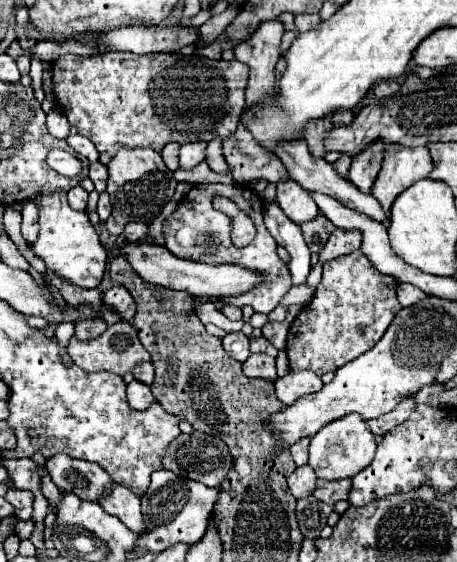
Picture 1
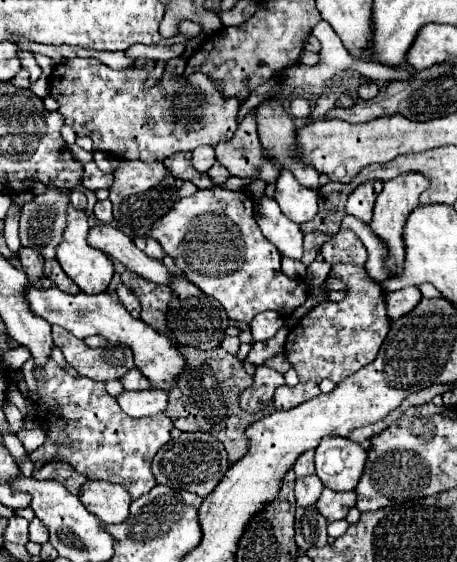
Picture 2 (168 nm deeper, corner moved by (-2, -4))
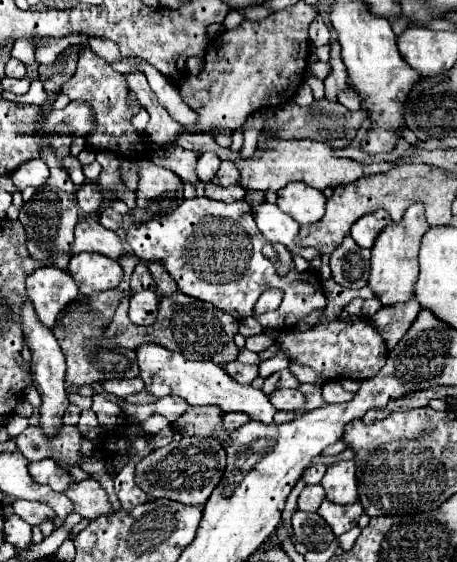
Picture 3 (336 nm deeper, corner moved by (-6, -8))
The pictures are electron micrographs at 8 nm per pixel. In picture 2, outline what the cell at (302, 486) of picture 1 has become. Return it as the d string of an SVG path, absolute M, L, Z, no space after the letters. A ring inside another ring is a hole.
M316 474L296 478L296 504L298 506L312 506L320 498L322 490L324 490L324 486Z

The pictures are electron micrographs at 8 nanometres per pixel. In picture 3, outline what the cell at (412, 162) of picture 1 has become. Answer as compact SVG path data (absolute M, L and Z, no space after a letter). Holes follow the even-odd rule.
M414 204L404 214L400 224L392 224L384 228L372 248L372 268L370 268L370 282L374 296L382 302L382 306L394 306L410 300L414 296L414 284L418 280L418 248L422 236L428 232L428 222L424 218L424 206Z

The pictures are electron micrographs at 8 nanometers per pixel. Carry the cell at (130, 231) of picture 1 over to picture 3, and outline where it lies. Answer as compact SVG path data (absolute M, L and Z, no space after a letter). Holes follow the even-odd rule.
M148 262L148 268L150 268L150 274L156 282L156 294L162 298L162 296L170 296L172 292L178 292L176 288L176 282L168 276L168 272L164 272L164 266L156 264L156 262Z

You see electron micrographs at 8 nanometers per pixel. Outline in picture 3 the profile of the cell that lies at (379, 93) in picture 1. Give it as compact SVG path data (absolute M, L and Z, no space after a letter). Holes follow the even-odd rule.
M352 88L342 90L342 92L338 94L338 102L344 104L346 108L350 108L350 110L360 110L360 96L358 96L358 92L354 92Z

